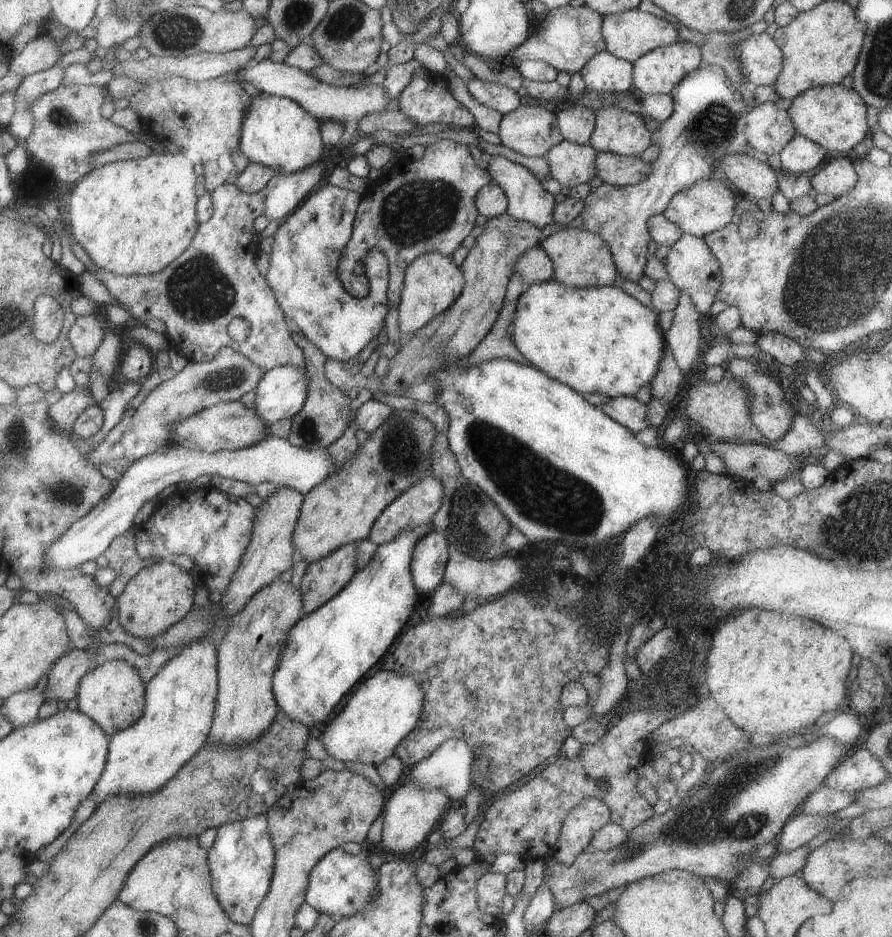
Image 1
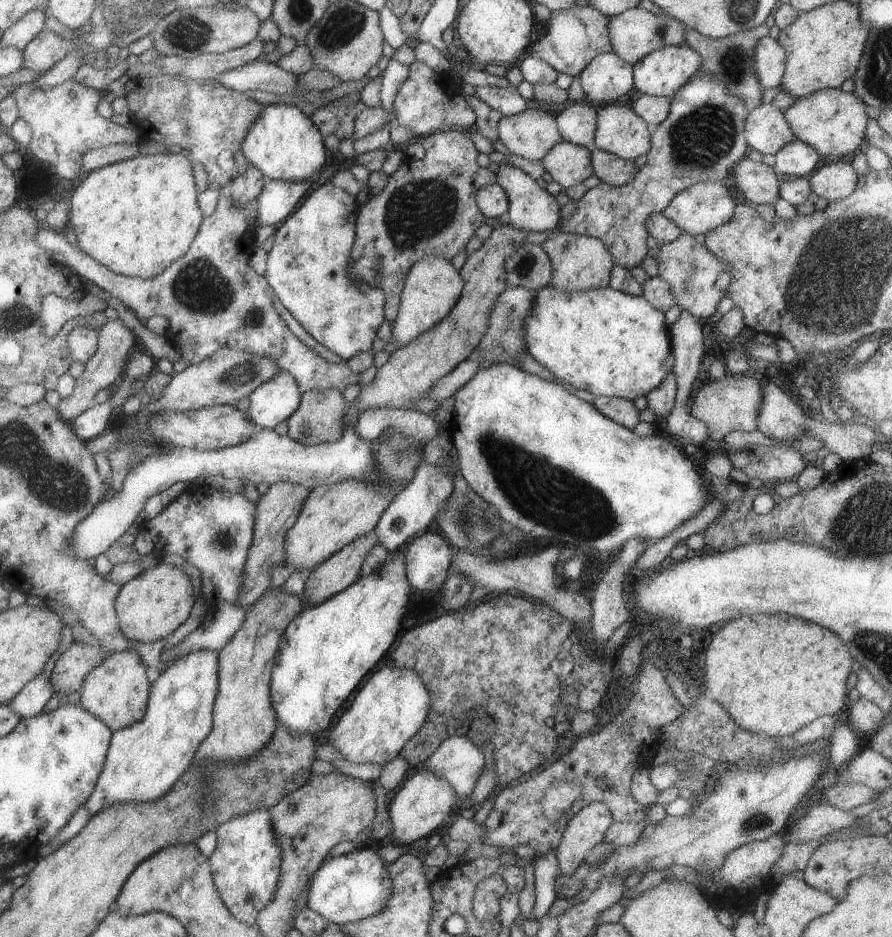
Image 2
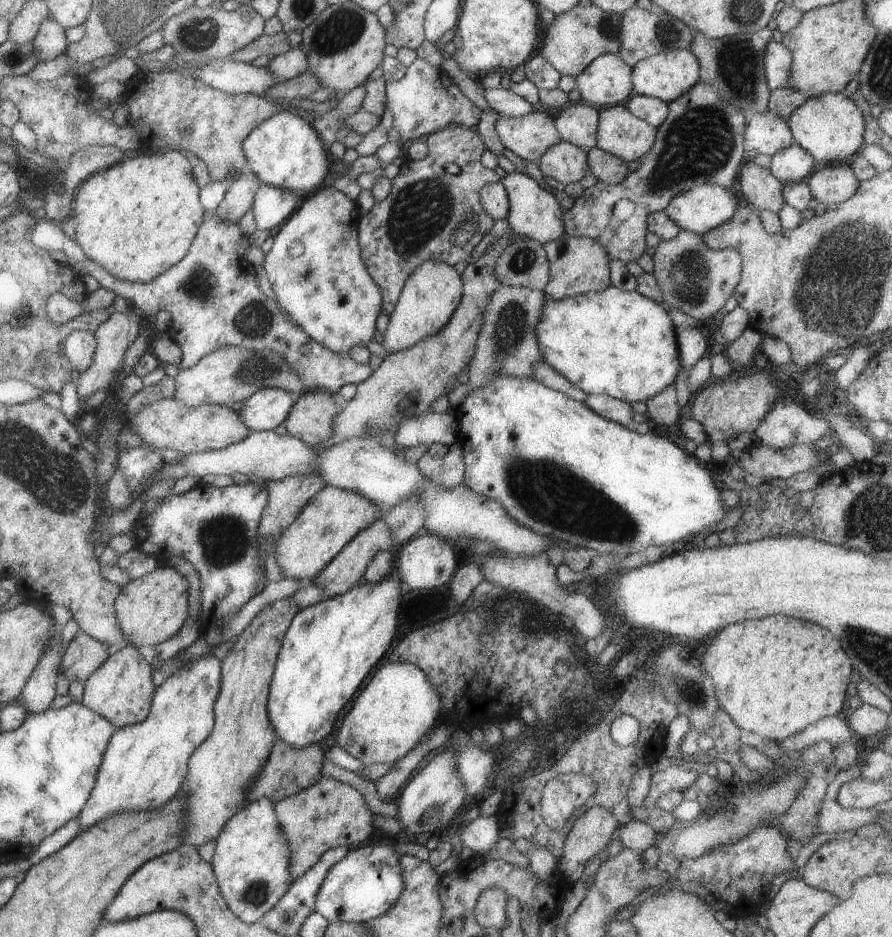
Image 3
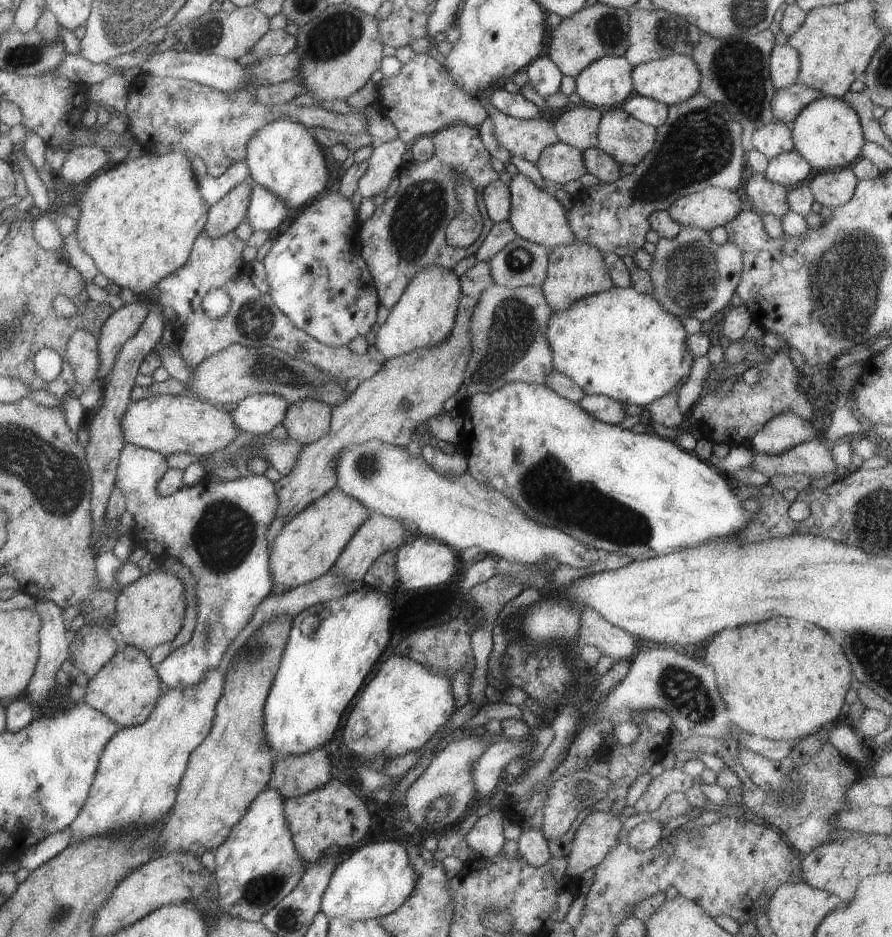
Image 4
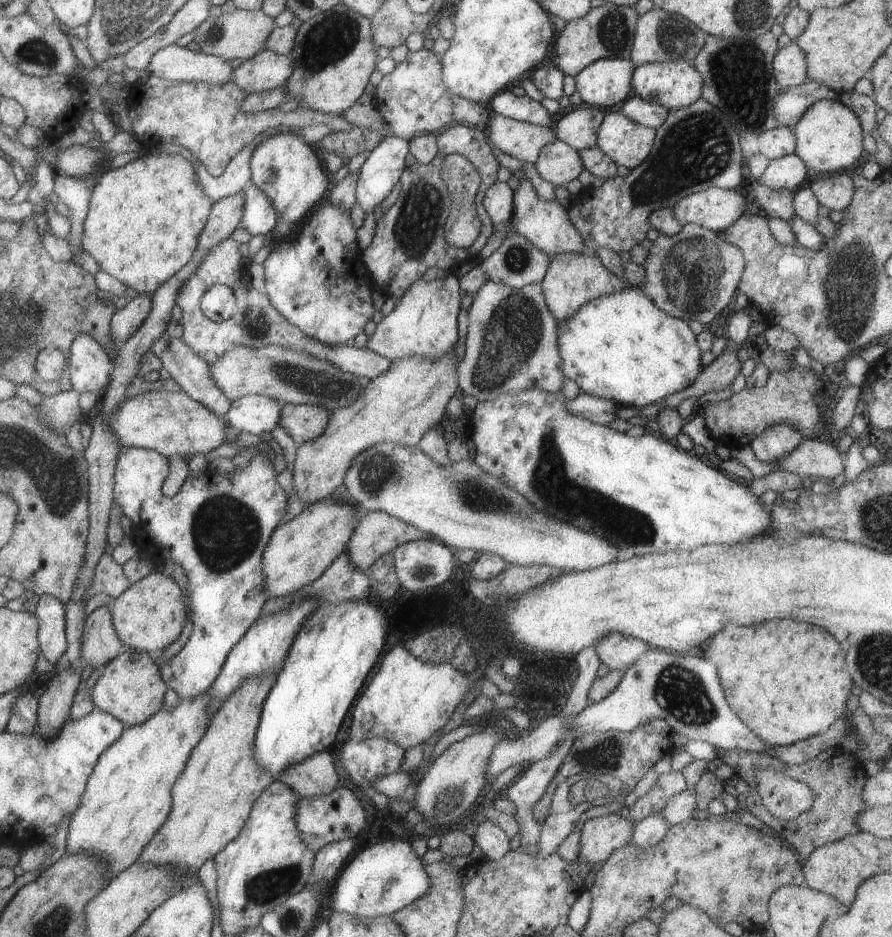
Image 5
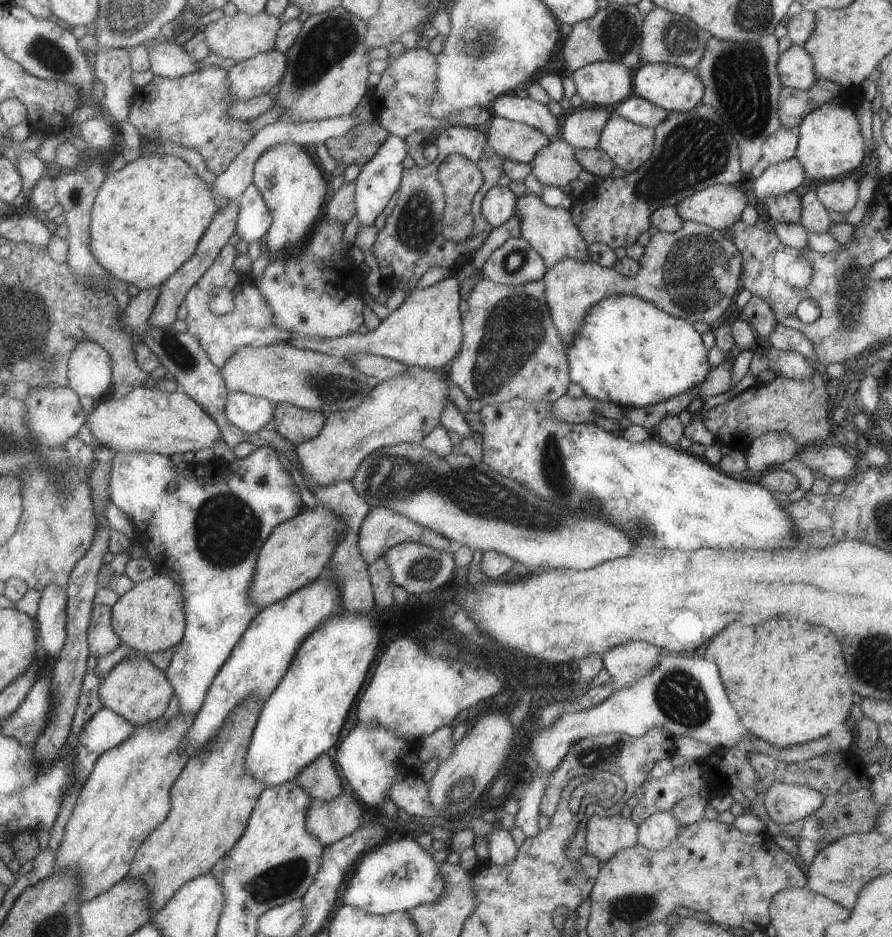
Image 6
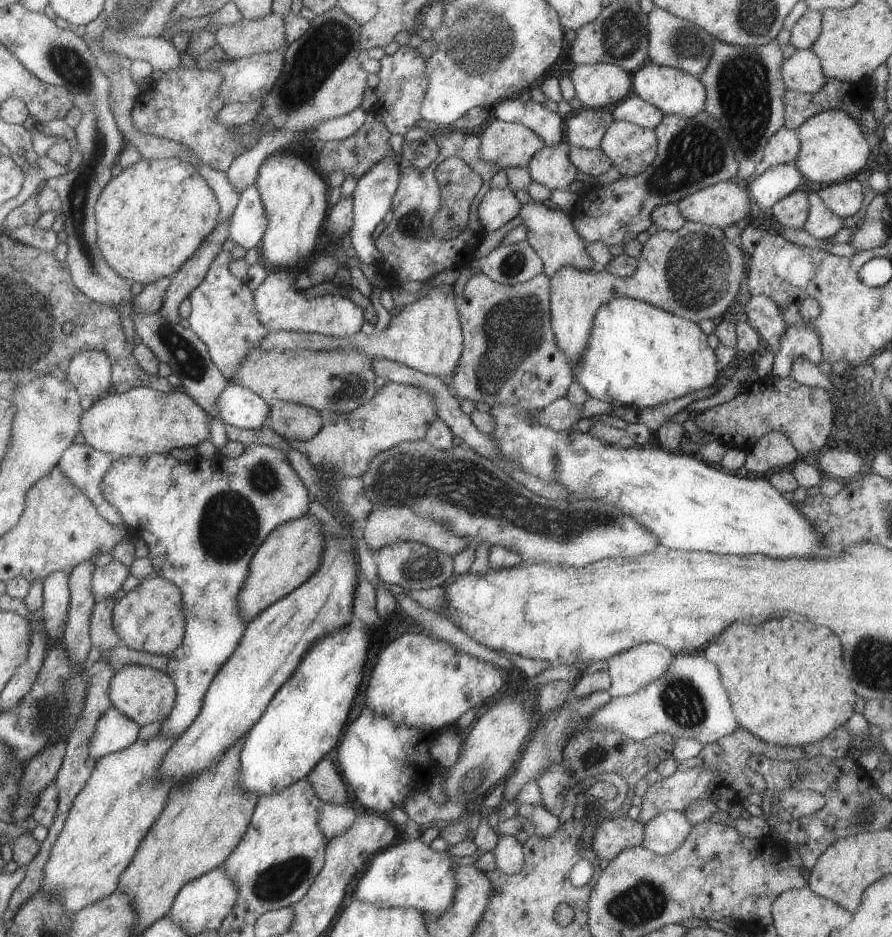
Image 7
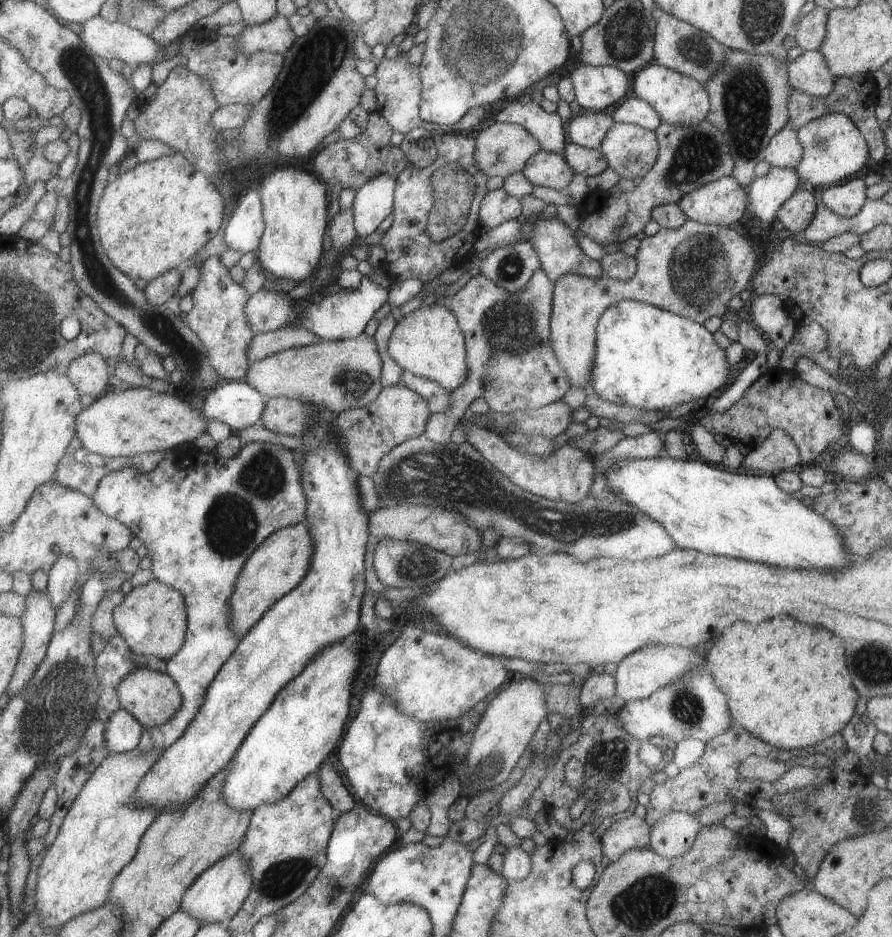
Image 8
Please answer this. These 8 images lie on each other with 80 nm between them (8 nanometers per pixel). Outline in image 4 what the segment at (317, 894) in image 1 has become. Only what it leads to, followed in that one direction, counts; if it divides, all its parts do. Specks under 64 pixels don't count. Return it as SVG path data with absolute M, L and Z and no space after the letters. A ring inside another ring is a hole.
M397 842L365 844L337 864L321 896L320 912L327 918L361 921L379 919L397 910L415 892L417 874L409 864L406 849Z

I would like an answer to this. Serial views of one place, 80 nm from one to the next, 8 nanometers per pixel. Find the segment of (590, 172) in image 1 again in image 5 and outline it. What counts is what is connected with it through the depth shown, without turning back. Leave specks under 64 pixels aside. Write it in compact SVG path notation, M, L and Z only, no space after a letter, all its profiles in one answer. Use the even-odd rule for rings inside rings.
M559 139L539 150L534 167L543 180L554 186L565 186L584 170L578 151Z

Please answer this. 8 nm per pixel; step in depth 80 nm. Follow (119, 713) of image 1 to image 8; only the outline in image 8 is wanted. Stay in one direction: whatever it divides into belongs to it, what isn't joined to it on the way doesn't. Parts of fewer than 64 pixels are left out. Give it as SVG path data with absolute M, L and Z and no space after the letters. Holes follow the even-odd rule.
M135 667L129 671L117 684L116 695L119 706L126 710L141 726L156 727L166 723L178 711L181 697L175 682L167 673Z

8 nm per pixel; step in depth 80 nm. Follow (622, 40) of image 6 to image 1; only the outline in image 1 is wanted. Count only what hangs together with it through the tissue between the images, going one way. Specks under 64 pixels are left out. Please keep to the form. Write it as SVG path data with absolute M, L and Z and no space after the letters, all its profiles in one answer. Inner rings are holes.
M563 5L551 9L543 18L539 28L535 30L535 34L531 34L522 43L519 43L519 46L507 52L504 60L487 59L484 60L484 64L492 66L493 63L498 62L507 67L515 67L521 61L537 59L549 63L558 72L565 71L572 75L574 72L579 72L594 54L605 49L601 36L602 16L588 6L570 7Z

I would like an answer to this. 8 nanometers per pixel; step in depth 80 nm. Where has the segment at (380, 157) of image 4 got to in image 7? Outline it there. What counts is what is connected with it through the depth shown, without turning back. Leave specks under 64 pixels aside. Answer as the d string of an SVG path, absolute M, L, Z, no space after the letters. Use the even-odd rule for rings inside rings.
M390 135L388 140L390 153L372 164L357 180L352 200L352 227L349 229L351 246L359 262L377 266L380 260L379 251L372 238L373 229L381 222L392 205L392 198L398 187L400 168L398 159L402 156L403 137Z

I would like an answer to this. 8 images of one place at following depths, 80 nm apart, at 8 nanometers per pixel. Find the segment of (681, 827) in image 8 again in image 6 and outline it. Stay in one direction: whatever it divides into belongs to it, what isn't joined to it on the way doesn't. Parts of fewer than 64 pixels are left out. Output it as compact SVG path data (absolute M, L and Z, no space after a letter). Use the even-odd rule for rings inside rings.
M669 811L650 814L638 824L636 842L652 851L665 848L680 826Z

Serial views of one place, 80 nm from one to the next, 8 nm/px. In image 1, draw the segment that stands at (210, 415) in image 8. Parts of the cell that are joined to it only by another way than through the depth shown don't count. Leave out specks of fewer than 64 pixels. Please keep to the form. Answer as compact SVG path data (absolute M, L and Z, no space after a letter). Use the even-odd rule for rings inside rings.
M291 365L263 372L255 389L254 409L266 426L276 420L291 419L303 406L308 391L308 376Z

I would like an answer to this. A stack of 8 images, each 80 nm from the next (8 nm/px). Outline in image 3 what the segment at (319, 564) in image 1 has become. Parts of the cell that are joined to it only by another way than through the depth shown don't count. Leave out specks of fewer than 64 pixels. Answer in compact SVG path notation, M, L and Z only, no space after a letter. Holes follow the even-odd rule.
M380 515L377 520L373 520L369 526L363 528L358 534L355 534L351 541L343 546L343 549L315 576L312 578L312 584L317 584L325 596L333 597L337 594L344 594L350 590L356 583L361 582L365 568L369 564L371 558L381 551L392 551L393 542L389 536L389 528L385 526L383 518Z

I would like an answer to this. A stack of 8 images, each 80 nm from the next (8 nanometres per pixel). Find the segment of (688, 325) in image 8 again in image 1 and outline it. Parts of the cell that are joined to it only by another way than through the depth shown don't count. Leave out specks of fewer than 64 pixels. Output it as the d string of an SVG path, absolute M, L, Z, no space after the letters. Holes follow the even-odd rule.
M553 278L543 282L533 283L529 286L524 285L521 293L517 297L516 310L512 314L512 320L508 331L510 332L510 341L513 343L513 346L516 346L519 354L526 359L529 365L533 365L535 368L542 370L552 379L566 384L569 388L572 388L582 396L585 393L606 394L611 398L617 396L631 397L635 395L635 392L637 392L641 386L649 386L650 380L655 374L659 359L661 358L663 347L665 347L662 335L663 331L657 324L657 312L650 306L646 307L632 296L629 296L621 287L615 285L568 287Z

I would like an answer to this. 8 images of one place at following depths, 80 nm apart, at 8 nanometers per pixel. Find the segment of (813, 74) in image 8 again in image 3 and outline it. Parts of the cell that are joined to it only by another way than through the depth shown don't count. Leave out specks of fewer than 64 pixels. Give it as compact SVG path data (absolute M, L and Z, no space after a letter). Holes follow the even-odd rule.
M773 39L767 42L764 52L764 74L770 90L790 85L790 66L791 52Z

